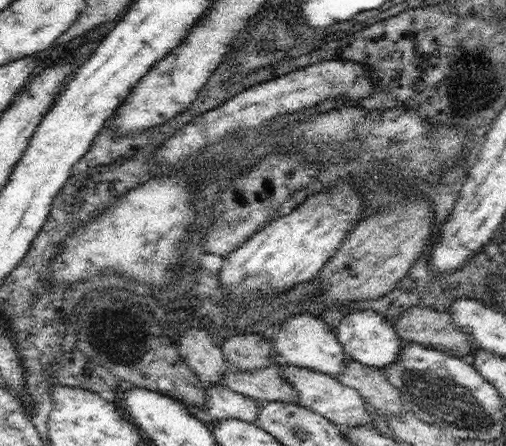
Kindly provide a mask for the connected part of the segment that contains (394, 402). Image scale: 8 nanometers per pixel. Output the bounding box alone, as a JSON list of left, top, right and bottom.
[336,357,402,416]

